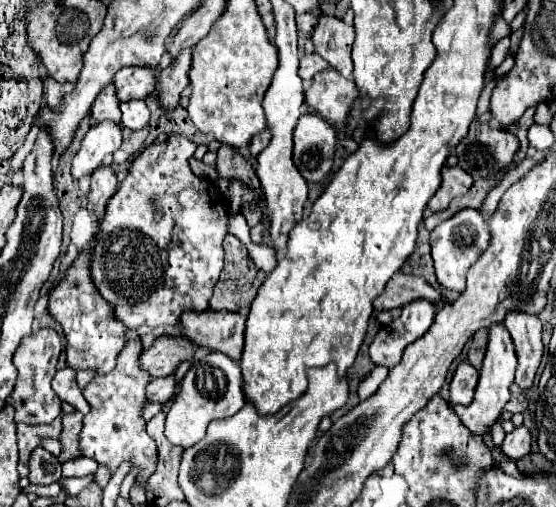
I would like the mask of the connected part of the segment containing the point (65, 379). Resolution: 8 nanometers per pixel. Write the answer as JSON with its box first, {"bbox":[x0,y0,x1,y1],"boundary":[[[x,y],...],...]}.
{"bbox":[51,368,89,414],"boundary":[[[63,368],[63,370],[59,370],[59,372],[53,376],[51,386],[53,386],[55,394],[57,394],[61,400],[73,404],[81,414],[87,414],[87,412],[89,412],[89,404],[87,404],[87,400],[83,398],[81,390],[77,388],[75,372],[73,372],[71,368]]]}

